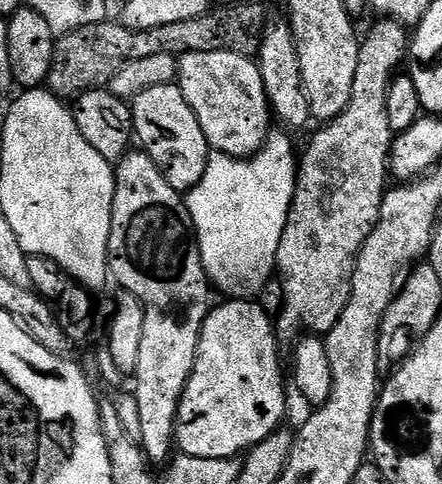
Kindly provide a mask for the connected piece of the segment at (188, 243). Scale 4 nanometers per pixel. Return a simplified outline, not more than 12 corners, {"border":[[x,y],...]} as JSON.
{"border":[[147,152],[114,169],[108,272],[144,306],[132,395],[151,461],[212,307],[183,197]]}

